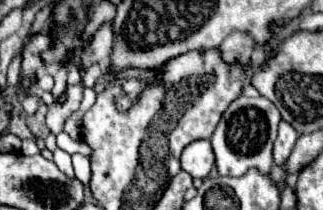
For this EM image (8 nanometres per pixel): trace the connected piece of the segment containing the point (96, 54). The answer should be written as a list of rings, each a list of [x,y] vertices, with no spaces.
[[[104,23],[96,35],[94,35],[94,41],[90,43],[90,47],[84,51],[82,55],[82,65],[84,69],[88,69],[92,63],[98,63],[102,59],[108,59],[112,51],[112,25],[110,23]]]

